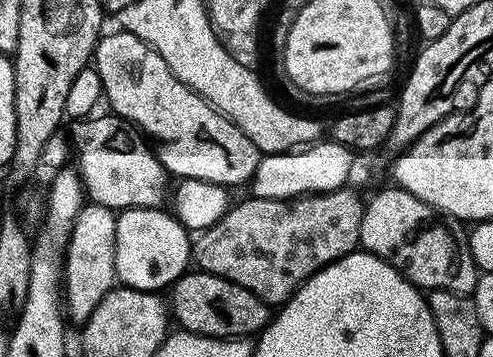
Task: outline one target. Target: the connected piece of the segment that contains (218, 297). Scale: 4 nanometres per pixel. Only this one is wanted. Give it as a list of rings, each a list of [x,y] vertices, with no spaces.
[[[188,271],[170,286],[170,293],[169,309],[174,320],[175,317],[179,320],[178,328],[202,337],[239,339],[251,335],[247,333],[258,335],[266,329],[267,322],[273,317],[269,306],[257,295],[253,295],[253,291],[245,291],[245,287],[212,273]]]

